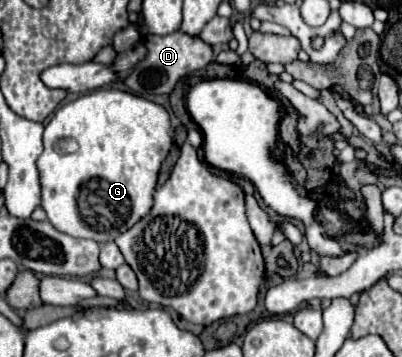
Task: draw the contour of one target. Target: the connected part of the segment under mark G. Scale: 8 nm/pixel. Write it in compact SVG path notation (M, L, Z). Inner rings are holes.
M101 88L87 92L77 100L61 106L45 126L45 150L37 160L43 188L41 208L47 212L49 222L59 232L65 232L75 238L91 238L99 244L115 240L121 232L129 230L151 210L157 174L161 162L169 154L171 144L171 122L163 106L117 88Z

